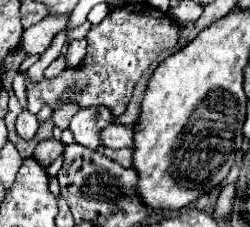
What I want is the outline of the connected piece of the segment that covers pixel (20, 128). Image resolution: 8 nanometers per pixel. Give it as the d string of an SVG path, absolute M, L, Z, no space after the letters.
M24 109L18 119L16 119L16 131L22 139L32 139L36 135L36 129L38 129L38 119L34 113L30 113L28 109Z

